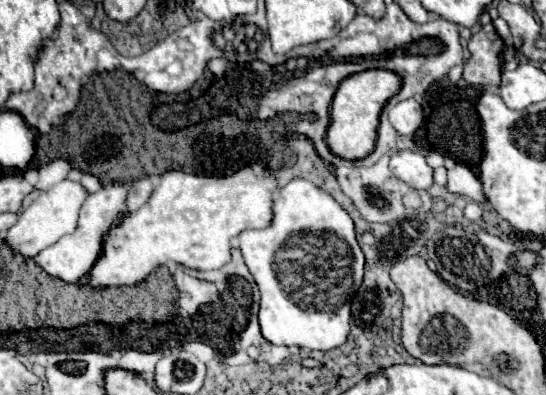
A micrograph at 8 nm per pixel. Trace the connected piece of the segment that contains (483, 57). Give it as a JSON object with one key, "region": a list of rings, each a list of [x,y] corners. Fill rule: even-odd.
{"region":[[[492,24],[482,26],[470,40],[470,58],[464,62],[462,78],[476,86],[498,86],[500,84],[500,52],[502,40],[496,36]]]}

